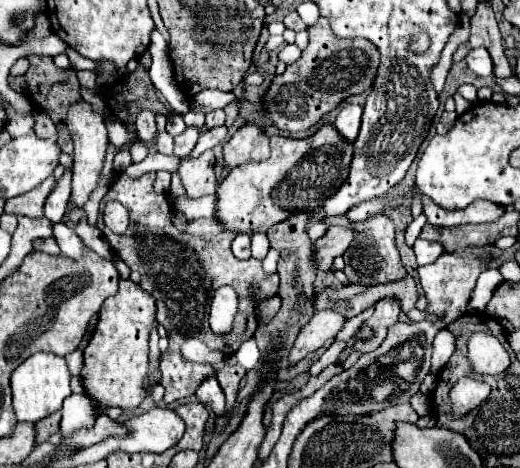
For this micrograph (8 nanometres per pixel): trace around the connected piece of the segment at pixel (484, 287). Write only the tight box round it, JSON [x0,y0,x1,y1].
[469,266,503,312]

